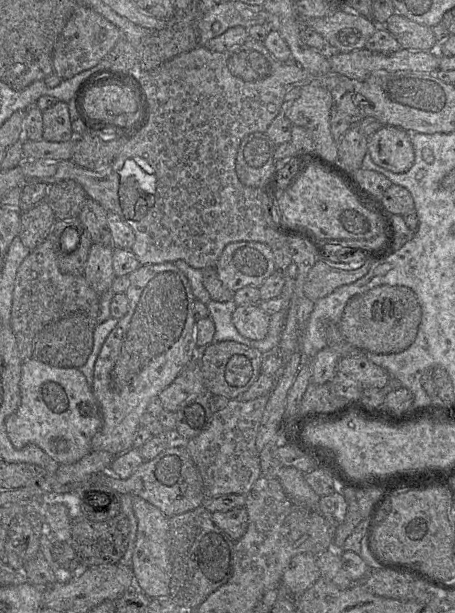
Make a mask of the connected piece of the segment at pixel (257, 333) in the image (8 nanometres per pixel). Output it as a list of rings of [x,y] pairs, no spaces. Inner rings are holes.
[[[245,304],[237,306],[232,315],[232,323],[243,337],[259,341],[268,333],[270,315],[259,304]]]

